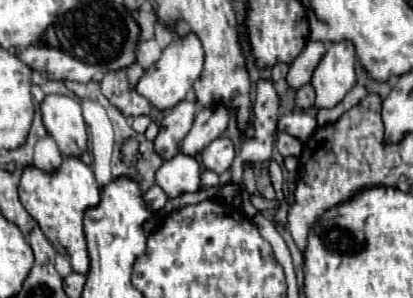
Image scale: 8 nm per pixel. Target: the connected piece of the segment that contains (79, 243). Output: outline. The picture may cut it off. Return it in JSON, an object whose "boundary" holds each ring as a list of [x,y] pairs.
{"boundary":[[[62,156],[62,164],[54,172],[44,172],[36,166],[26,166],[20,178],[18,194],[26,212],[40,224],[44,236],[52,242],[52,246],[66,256],[72,270],[86,274],[88,252],[82,232],[82,216],[86,208],[96,206],[100,202],[100,188],[92,168],[74,156]]]}

